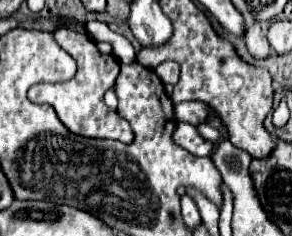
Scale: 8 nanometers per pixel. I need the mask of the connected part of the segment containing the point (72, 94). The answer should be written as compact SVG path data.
M57 29L53 35L57 43L77 61L77 75L67 83L37 83L29 89L27 97L33 103L51 105L59 121L75 135L93 137L93 139L117 139L121 143L131 143L133 131L129 123L121 115L117 115L117 111L111 111L103 101L105 91L115 83L119 75L117 59L113 55L99 53L95 41L85 33L77 33L73 29Z

